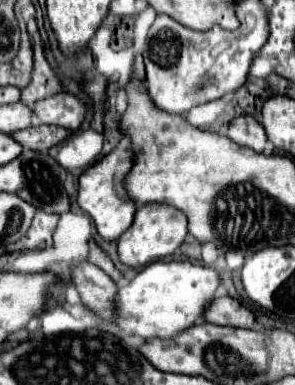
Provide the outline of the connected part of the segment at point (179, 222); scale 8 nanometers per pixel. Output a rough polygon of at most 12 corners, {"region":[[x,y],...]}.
{"region":[[142,205],[118,239],[124,265],[172,255],[186,217],[168,205]]}

